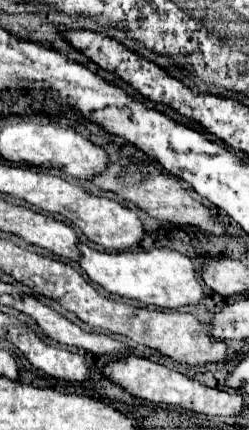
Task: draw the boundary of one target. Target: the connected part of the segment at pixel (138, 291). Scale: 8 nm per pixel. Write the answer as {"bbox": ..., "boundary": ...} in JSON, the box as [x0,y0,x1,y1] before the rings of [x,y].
{"bbox":[78,244,204,310],"boundary":[[[78,244],[82,252],[80,266],[90,276],[92,282],[100,284],[106,292],[118,294],[124,298],[140,300],[146,306],[160,306],[168,310],[176,310],[180,306],[198,304],[204,300],[204,290],[196,278],[194,266],[188,256],[168,250],[168,248],[154,248],[154,250],[126,250],[126,252],[102,252],[94,250],[86,244]]]}

